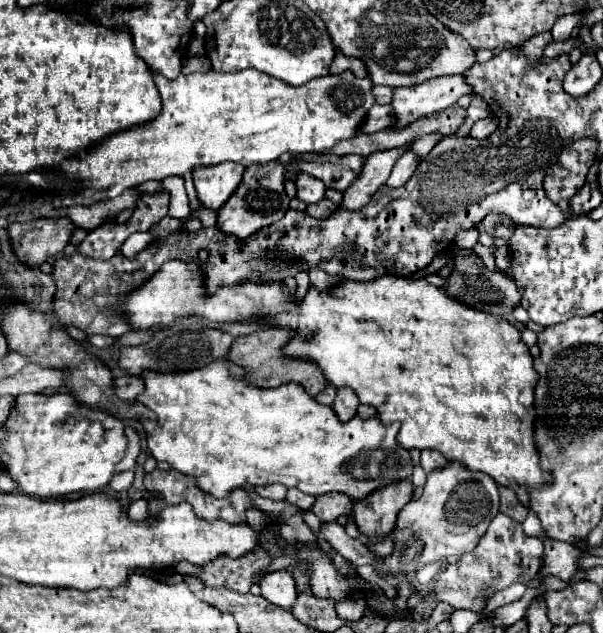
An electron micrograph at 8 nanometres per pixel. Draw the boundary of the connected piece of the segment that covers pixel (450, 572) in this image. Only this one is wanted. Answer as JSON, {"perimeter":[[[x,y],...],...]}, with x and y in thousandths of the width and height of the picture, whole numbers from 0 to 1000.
{"perimeter":[[[823,812],[793,863],[783,872],[763,878],[733,904],[720,938],[726,942],[726,948],[743,951],[750,961],[799,967],[806,961],[806,948],[819,935],[856,921],[856,916],[866,919],[887,913],[897,897],[900,878],[902,859],[892,850],[872,847],[866,828],[849,821],[846,815]]]}

